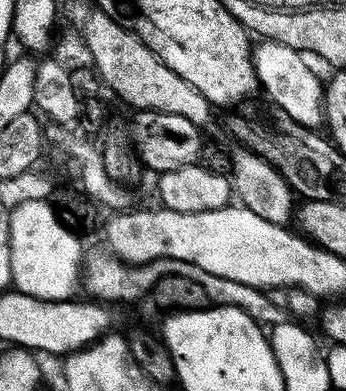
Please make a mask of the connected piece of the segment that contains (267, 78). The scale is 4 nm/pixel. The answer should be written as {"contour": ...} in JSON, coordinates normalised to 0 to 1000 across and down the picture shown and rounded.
{"contour":[[[757,100],[725,128],[731,174],[751,228],[786,251],[821,294],[882,327],[919,330],[936,315],[936,212],[882,159],[884,146],[827,113]]]}

